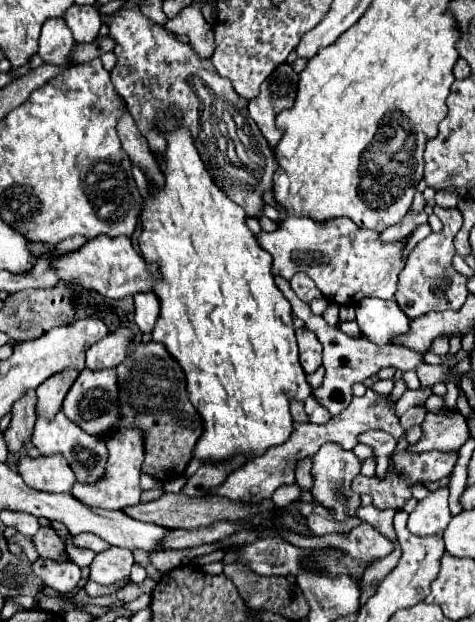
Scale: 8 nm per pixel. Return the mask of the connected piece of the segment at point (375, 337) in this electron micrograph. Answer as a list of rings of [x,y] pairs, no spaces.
[[[364,298],[356,304],[356,322],[362,334],[378,346],[390,344],[394,336],[404,336],[410,330],[410,318],[396,300]]]

